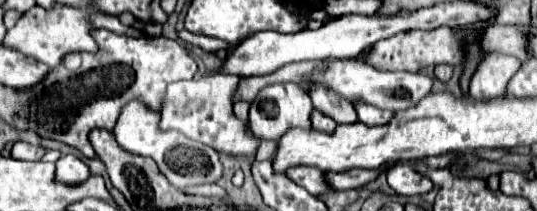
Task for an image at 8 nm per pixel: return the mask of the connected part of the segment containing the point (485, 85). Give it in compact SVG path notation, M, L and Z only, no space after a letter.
M489 52L475 66L469 80L469 96L475 100L491 100L505 94L505 86L513 74L521 68L521 62L513 56Z

